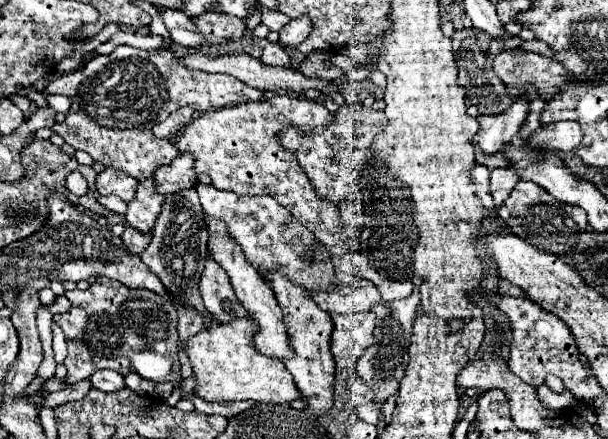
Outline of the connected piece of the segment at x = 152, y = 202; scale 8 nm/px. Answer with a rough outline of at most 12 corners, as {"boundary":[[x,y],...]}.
{"boundary":[[153,179],[141,181],[127,223],[151,233],[165,199]]}

